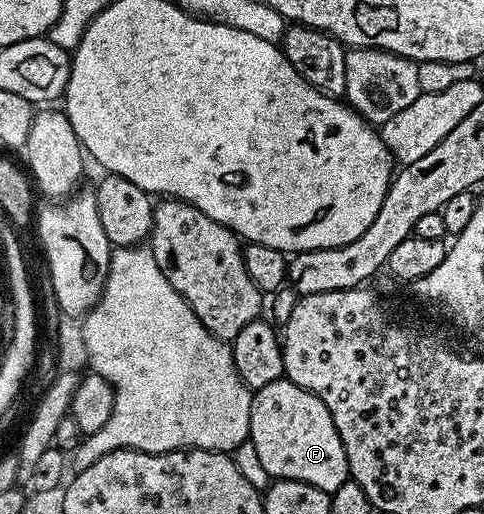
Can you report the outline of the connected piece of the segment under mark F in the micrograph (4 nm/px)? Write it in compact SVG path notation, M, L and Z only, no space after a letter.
M282 377L253 391L248 442L253 443L253 455L258 465L269 474L270 480L303 481L307 485L315 485L315 489L332 493L350 478L347 453L343 453L343 441L339 441L339 433L335 429L335 421L331 421L331 413L327 413L327 405L323 405L313 391L295 385L290 379Z

